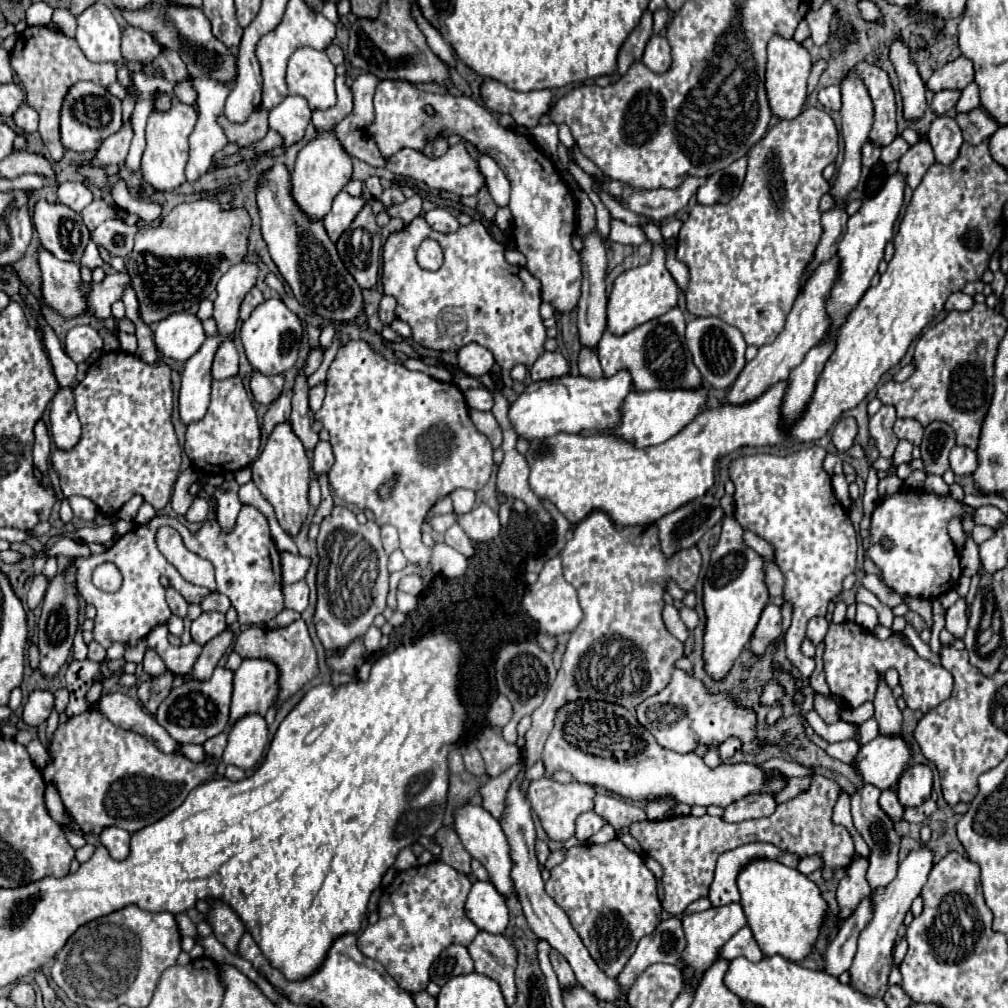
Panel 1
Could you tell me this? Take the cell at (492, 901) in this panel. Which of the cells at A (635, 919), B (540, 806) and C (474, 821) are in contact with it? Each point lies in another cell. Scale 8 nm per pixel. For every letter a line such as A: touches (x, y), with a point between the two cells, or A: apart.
A: apart
B: apart
C: touches (496, 888)

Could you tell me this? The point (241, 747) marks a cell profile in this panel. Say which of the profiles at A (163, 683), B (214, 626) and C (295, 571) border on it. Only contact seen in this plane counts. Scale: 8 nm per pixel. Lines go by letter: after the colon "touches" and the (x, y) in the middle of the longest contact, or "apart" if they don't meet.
A: apart
B: apart
C: apart

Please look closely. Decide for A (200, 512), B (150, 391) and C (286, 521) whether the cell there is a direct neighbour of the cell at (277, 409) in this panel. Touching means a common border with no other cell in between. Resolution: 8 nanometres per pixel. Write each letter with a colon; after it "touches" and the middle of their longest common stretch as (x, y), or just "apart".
A: apart
B: apart
C: touches (275, 425)

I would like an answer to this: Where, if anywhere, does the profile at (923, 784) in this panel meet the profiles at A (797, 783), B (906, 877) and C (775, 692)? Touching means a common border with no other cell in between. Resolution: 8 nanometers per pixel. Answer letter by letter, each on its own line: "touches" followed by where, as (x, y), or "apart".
A: apart
B: apart
C: apart

